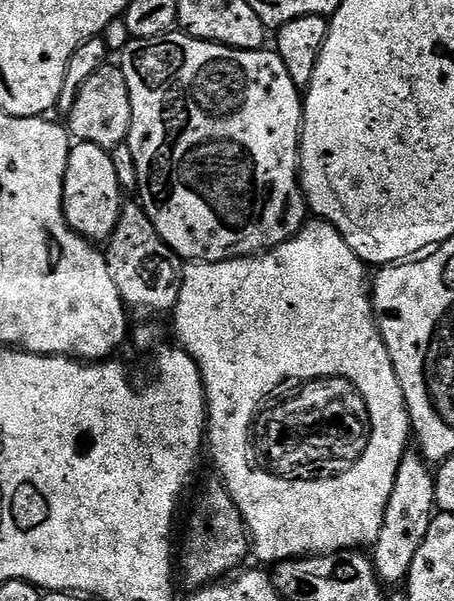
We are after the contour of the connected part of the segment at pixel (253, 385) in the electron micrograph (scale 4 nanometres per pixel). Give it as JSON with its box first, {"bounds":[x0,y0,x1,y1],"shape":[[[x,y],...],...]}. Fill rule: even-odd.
{"bounds":[171,219,411,563],"shape":[[[320,219],[310,220],[302,229],[287,243],[279,247],[268,250],[267,256],[258,255],[255,257],[236,257],[230,261],[195,261],[188,262],[181,275],[181,287],[177,306],[173,308],[171,314],[173,320],[173,329],[177,332],[176,344],[190,353],[195,359],[196,365],[200,369],[202,381],[205,383],[205,400],[207,414],[207,449],[213,452],[213,461],[217,464],[217,469],[221,472],[224,488],[227,490],[229,497],[237,505],[241,513],[241,518],[245,520],[245,528],[251,538],[251,553],[255,558],[268,563],[280,563],[283,561],[295,561],[299,557],[315,557],[318,555],[337,555],[342,551],[357,551],[367,545],[373,547],[379,539],[380,529],[384,523],[384,513],[387,511],[388,500],[391,499],[392,487],[395,485],[395,475],[398,474],[400,461],[411,445],[411,426],[409,423],[409,409],[405,405],[405,396],[399,387],[399,379],[395,375],[395,367],[391,363],[391,355],[383,343],[381,333],[377,330],[377,318],[373,311],[373,298],[371,296],[371,273],[365,262],[347,247],[343,235],[334,225],[329,225]],[[269,329],[268,345],[255,345],[257,337],[261,337]],[[322,373],[329,378],[338,378],[349,385],[351,391],[361,389],[363,399],[367,400],[368,410],[372,414],[372,426],[375,430],[375,436],[372,442],[368,444],[368,453],[364,461],[353,469],[347,476],[341,477],[341,480],[321,482],[320,484],[300,484],[299,482],[288,482],[286,480],[273,480],[273,477],[266,477],[262,473],[251,471],[250,464],[247,463],[246,450],[246,426],[249,425],[250,414],[255,409],[261,407],[261,401],[265,397],[273,395],[277,391],[279,401],[287,403],[287,399],[293,399],[291,395],[297,395],[295,391],[305,387],[305,383],[315,383],[315,374]]]}

